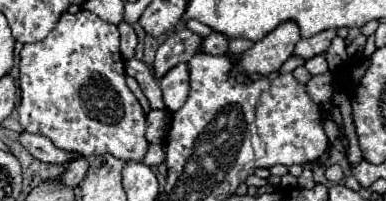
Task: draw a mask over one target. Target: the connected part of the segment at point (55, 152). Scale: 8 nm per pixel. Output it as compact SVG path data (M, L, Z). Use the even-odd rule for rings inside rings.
M21 133L21 145L39 161L43 163L57 163L57 165L69 165L71 159L77 159L77 153L63 151L55 147L47 137L43 135L33 135L33 133Z

